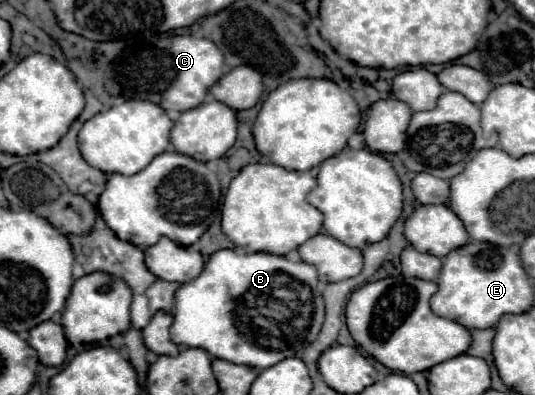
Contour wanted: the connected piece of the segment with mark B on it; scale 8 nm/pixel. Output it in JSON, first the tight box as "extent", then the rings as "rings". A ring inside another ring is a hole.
{"extent":[170,252,324,370],"rings":[[[214,252],[208,258],[202,274],[194,278],[194,282],[182,284],[176,290],[174,302],[174,322],[170,326],[170,338],[174,344],[202,348],[214,358],[222,358],[234,364],[246,364],[260,370],[274,366],[282,358],[296,356],[300,348],[306,348],[310,342],[316,340],[324,322],[324,300],[318,290],[316,268],[308,262],[290,262],[284,256],[266,252]]]}

